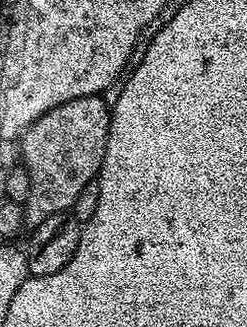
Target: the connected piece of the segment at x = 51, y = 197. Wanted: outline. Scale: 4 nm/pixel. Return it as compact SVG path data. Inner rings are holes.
M103 95L77 97L73 101L65 101L49 113L37 117L33 125L29 125L18 140L17 146L23 154L22 166L29 173L29 197L25 204L25 223L28 228L35 228L45 221L45 217L62 215L70 212L75 206L77 197L81 197L81 189L85 185L96 182L101 165L105 161L105 149L109 141L109 125L111 124L111 107Z

